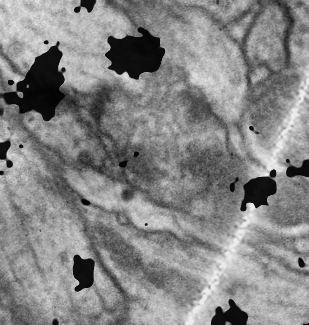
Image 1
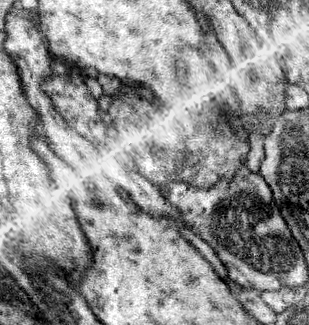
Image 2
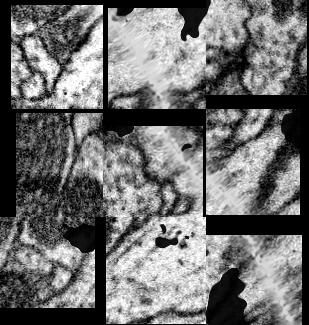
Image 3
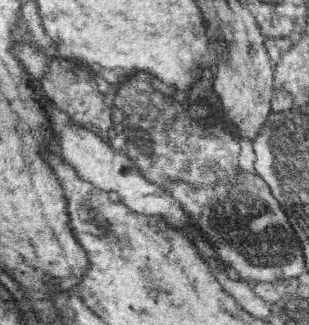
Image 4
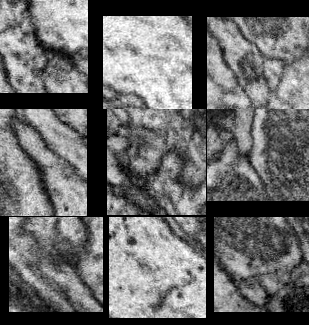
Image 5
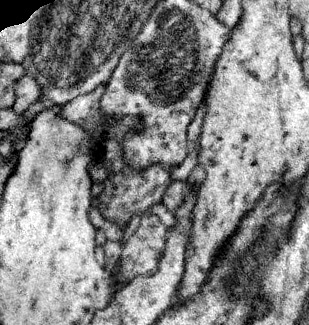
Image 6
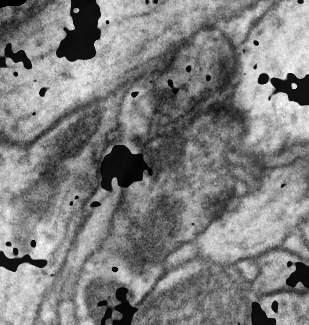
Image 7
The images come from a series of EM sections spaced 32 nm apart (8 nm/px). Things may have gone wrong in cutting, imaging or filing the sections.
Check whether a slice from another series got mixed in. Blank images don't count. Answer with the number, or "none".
none

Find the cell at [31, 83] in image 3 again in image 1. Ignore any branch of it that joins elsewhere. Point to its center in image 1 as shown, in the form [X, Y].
[258, 74]

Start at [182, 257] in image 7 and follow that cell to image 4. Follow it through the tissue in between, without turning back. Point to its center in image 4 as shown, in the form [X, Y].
[247, 155]

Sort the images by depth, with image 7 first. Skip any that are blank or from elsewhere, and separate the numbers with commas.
7, 1, 4, 2, 5, 6, 3

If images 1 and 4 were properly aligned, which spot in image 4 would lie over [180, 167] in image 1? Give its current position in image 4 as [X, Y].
[188, 163]

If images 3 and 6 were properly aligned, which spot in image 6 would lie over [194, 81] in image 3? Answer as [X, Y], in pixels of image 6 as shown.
[91, 239]

